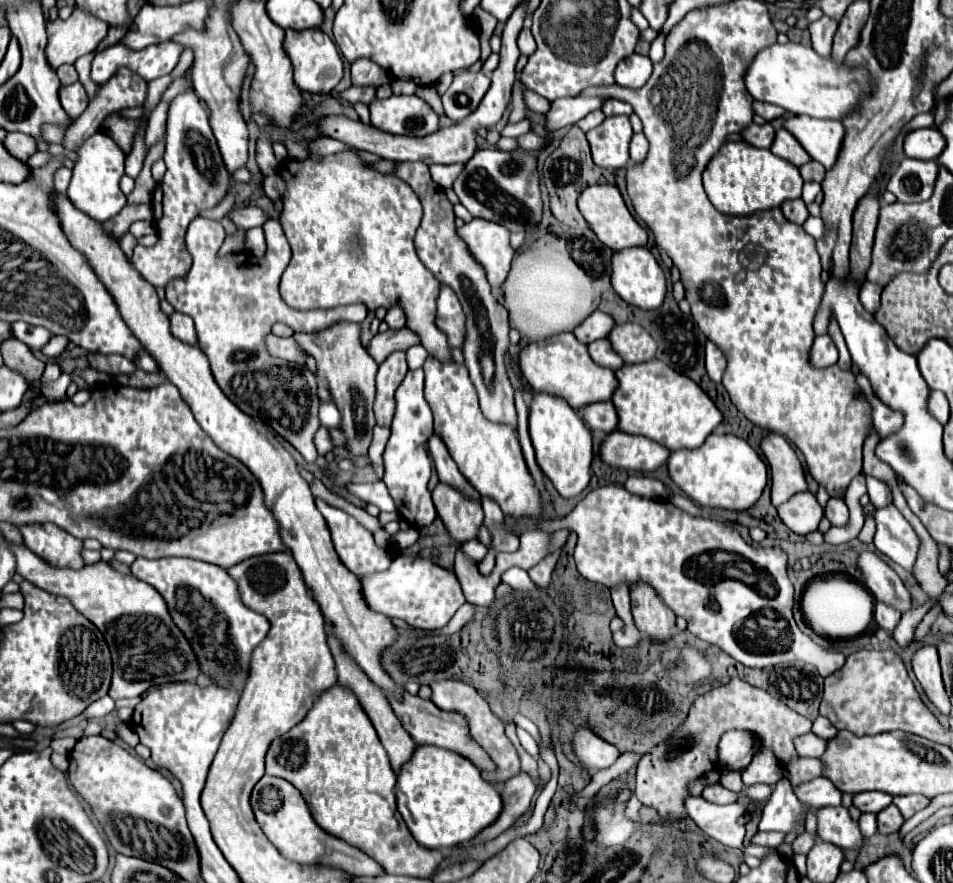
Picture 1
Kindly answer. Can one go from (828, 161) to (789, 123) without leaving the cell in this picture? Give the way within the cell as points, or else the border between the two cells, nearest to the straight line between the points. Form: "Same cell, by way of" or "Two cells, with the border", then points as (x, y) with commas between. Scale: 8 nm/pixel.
Same cell, by way of (811, 142)

